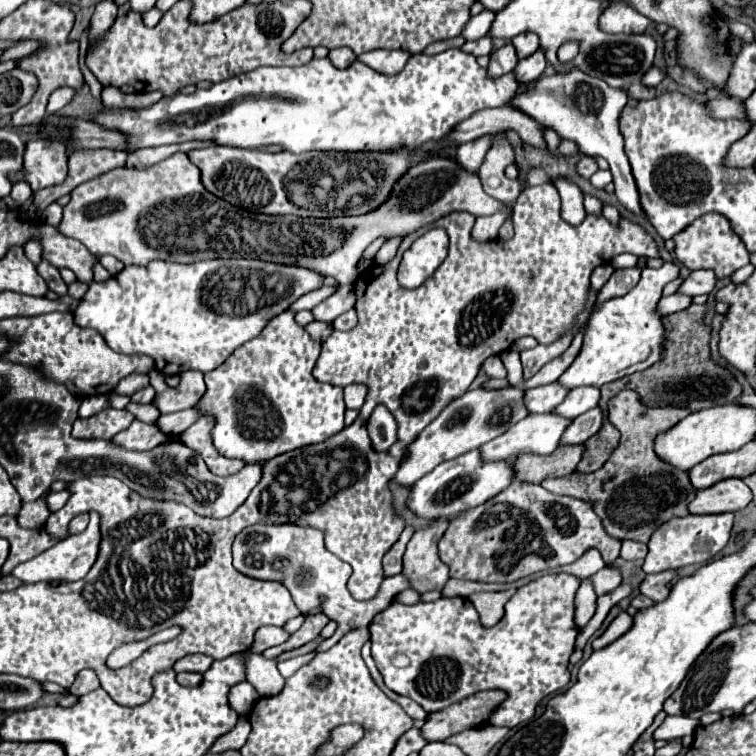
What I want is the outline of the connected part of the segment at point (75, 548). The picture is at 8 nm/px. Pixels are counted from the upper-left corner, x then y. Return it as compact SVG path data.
M89 512L90 520L88 528L78 534L78 536L70 536L62 542L58 542L50 549L42 552L32 560L21 563L12 570L12 576L18 578L24 584L36 584L36 582L74 582L74 580L82 580L88 570L92 568L96 554L98 554L98 544L100 544L100 528L98 528L98 514Z

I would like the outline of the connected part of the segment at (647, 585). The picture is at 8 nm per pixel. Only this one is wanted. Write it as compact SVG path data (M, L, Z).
M668 570L668 572L660 572L660 574L648 574L644 578L644 582L640 584L640 594L652 598L654 602L662 602L664 598L668 597L670 592L669 585L674 578L674 570Z

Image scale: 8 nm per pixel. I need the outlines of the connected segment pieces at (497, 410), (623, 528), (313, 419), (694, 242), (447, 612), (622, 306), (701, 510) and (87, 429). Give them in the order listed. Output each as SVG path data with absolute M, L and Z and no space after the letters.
M520 388L510 390L470 390L462 398L450 402L442 414L428 424L420 436L412 442L408 448L408 458L402 462L400 470L394 476L394 482L400 486L412 486L416 480L420 480L428 470L434 470L440 462L458 458L460 454L466 454L470 450L476 450L484 442L490 442L492 438L504 434L510 426L520 422L528 416L528 410L522 400Z
M624 390L620 394L616 394L610 402L608 402L608 420L620 430L620 444L618 448L612 452L612 456L608 458L608 462L592 472L592 474L568 474L562 478L550 478L544 480L542 486L546 490L550 490L552 494L564 494L564 496L572 496L572 498L580 498L584 502L590 502L594 512L600 516L604 530L618 540L636 540L636 542L648 542L650 536L654 534L654 530L668 522L674 516L686 516L686 504L694 498L694 488L688 480L688 472L676 470L664 462L660 462L660 458L654 454L654 438L656 434L672 428L674 424L678 424L684 416L688 416L690 410L688 408L674 408L674 406L666 406L666 408L648 408L644 404L640 404L638 394L632 390Z
M286 310L272 318L256 338L236 348L224 364L204 376L208 390L198 408L216 418L212 440L222 456L240 458L248 464L260 464L282 452L322 442L344 428L344 388L318 382L312 376L320 350L322 346L314 342L302 326L296 324L294 312Z
M704 214L704 218L696 218L692 226L686 226L676 234L674 238L674 252L678 262L688 270L714 270L716 278L728 278L738 268L746 266L748 250L740 238L736 238L736 232L732 230L730 222L722 214Z
M548 574L548 576L542 576L538 580L532 580L530 584L522 586L506 604L506 614L504 618L494 626L494 628L484 628L480 624L480 618L478 618L478 612L476 608L472 606L470 600L466 598L440 598L436 602L418 602L418 604L412 604L412 606L406 606L406 604L398 604L398 602L392 602L388 606L388 610L380 612L374 616L372 624L370 624L370 640L372 640L372 658L380 670L380 674L384 676L384 684L396 692L396 694L402 694L402 696L408 696L412 698L414 702L418 702L428 714L430 712L438 712L438 710L444 710L452 704L458 704L462 702L464 698L480 692L480 690L504 690L506 692L506 700L496 706L496 710L492 710L492 714L486 718L484 724L490 724L490 726L508 726L508 728L514 728L522 722L528 722L534 718L534 712L536 712L536 706L550 694L562 690L568 682L570 682L570 672L568 672L568 658L570 654L574 652L574 640L576 640L576 634L578 634L578 628L574 624L574 594L578 590L578 578L572 576L572 574Z
M664 262L662 268L644 268L642 280L630 290L626 296L612 298L600 306L598 312L592 314L588 330L584 334L584 344L572 366L558 378L566 390L574 390L576 386L596 386L602 388L608 382L624 378L628 374L646 370L652 366L662 352L664 326L660 322L660 314L656 312L656 304L662 296L662 288L666 282L678 276L678 266L672 262Z
M726 478L706 490L696 490L696 498L688 504L690 514L720 514L744 510L752 500L752 490L740 478Z
M108 408L96 416L90 418L78 418L72 428L74 438L86 438L86 440L110 440L118 432L126 430L126 426L134 420L134 414L128 410L116 410Z

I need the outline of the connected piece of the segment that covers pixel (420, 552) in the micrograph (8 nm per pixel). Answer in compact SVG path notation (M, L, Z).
M436 520L428 528L414 532L412 540L408 542L408 548L406 548L406 554L404 554L402 574L408 578L410 588L416 590L418 594L424 594L428 590L442 590L446 580L448 580L448 566L442 564L440 556L438 556L438 542L440 542L446 526L448 526L448 520Z

